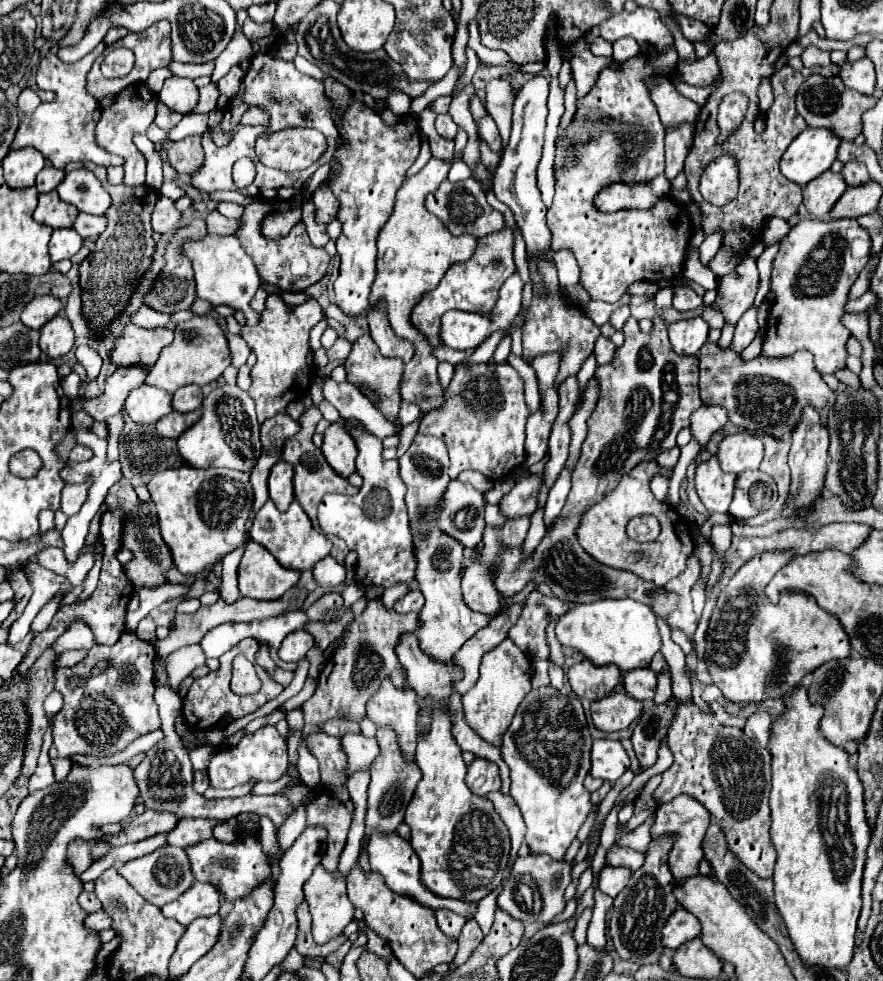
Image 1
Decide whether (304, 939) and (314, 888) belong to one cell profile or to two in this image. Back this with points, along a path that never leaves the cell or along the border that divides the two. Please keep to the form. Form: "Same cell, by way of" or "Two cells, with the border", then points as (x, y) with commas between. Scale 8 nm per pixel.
Two cells, with the border (304, 900), (308, 903), (308, 908), (312, 915), (312, 936), (315, 943), (324, 945), (343, 934)

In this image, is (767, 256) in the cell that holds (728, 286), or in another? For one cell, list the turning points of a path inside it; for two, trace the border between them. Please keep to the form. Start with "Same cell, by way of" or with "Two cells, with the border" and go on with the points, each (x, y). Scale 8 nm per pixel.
Two cells, with the border (754, 305), (754, 299), (756, 299), (756, 294), (760, 283), (760, 275), (756, 260)

